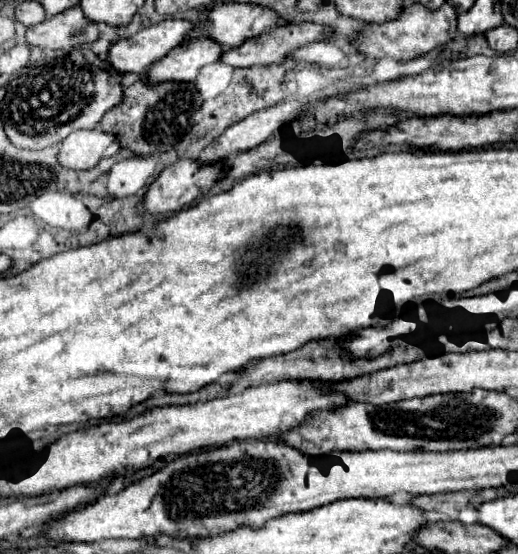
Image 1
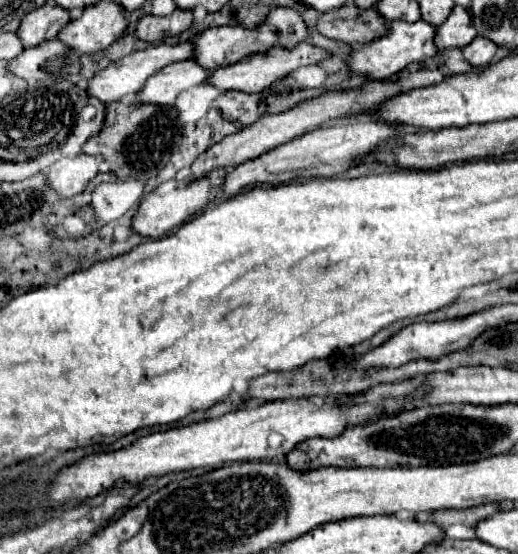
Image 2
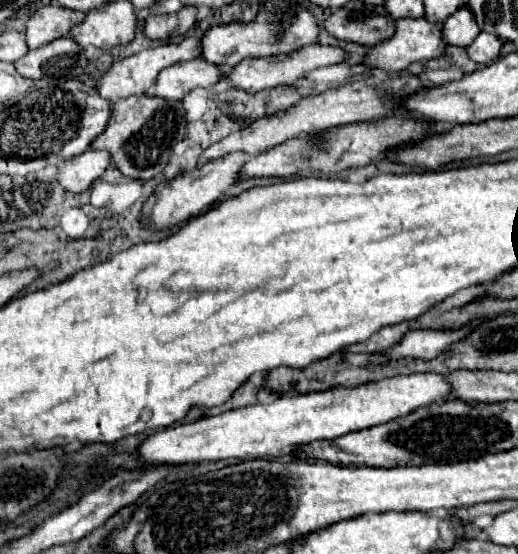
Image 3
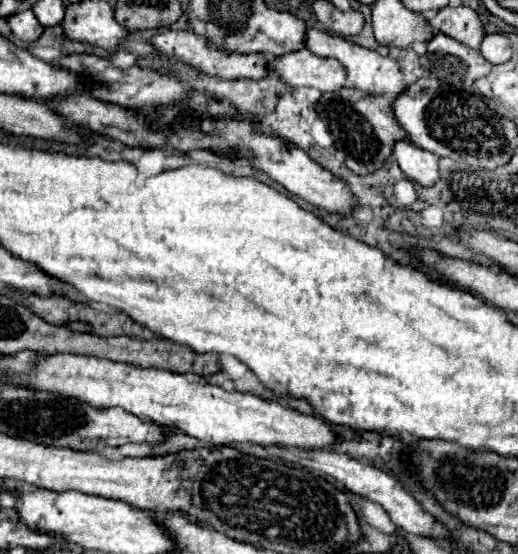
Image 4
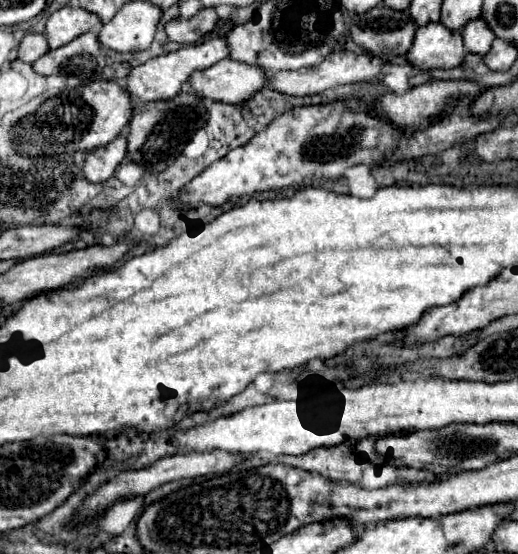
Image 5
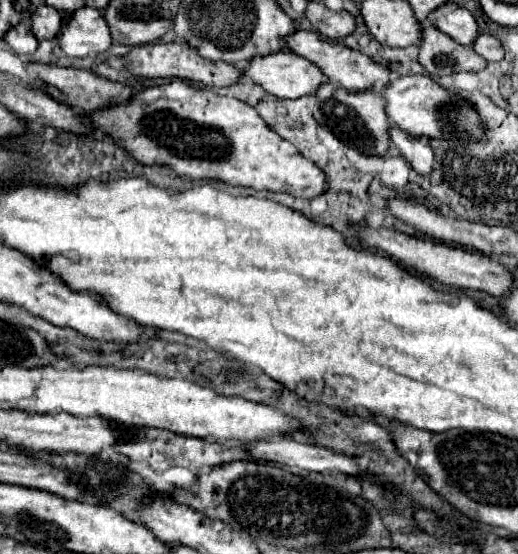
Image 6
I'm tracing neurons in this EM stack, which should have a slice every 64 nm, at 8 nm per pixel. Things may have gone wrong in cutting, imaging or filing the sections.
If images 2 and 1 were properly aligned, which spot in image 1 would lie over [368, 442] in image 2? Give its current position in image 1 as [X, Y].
[381, 422]

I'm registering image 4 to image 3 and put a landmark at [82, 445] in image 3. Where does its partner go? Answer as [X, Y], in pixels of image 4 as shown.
[413, 443]

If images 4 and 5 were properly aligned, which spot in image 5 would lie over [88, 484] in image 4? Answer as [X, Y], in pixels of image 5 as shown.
[402, 510]

